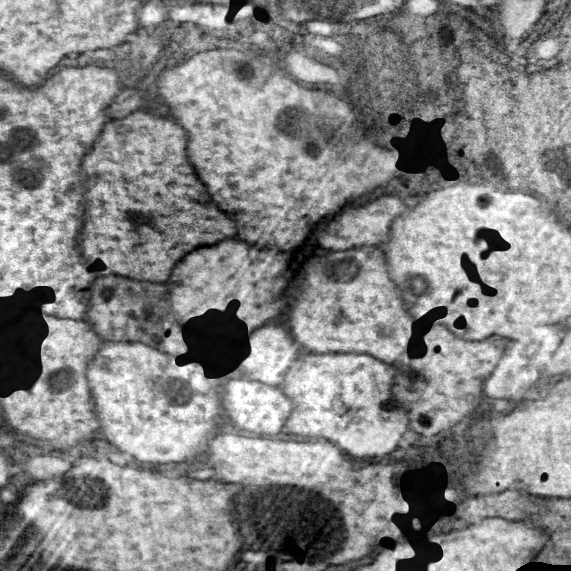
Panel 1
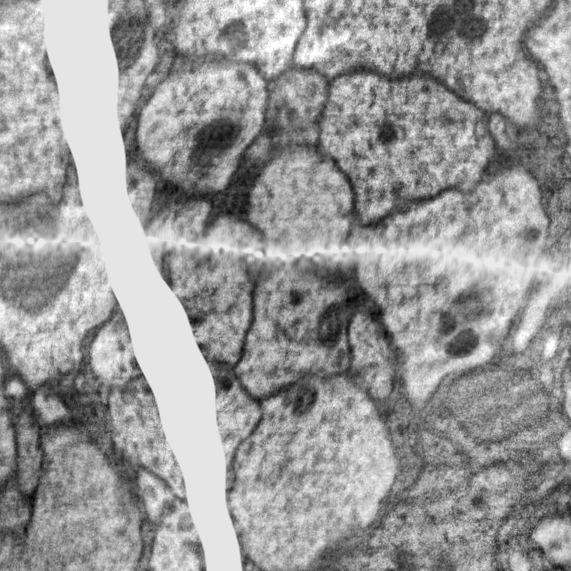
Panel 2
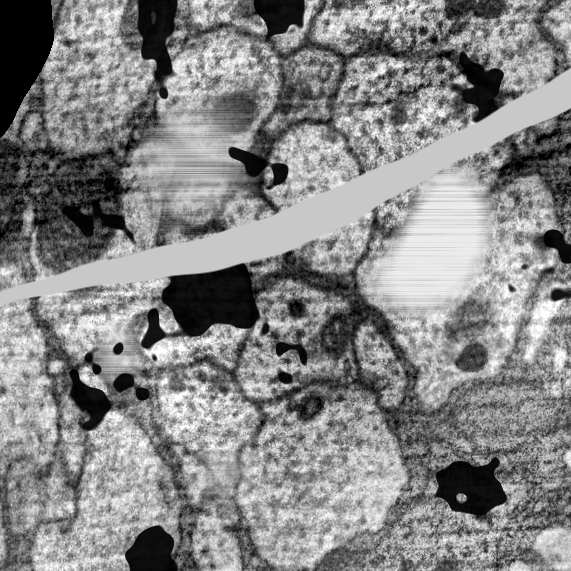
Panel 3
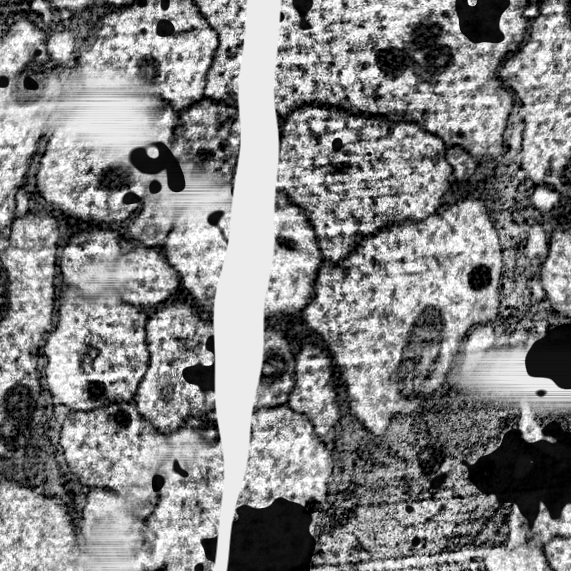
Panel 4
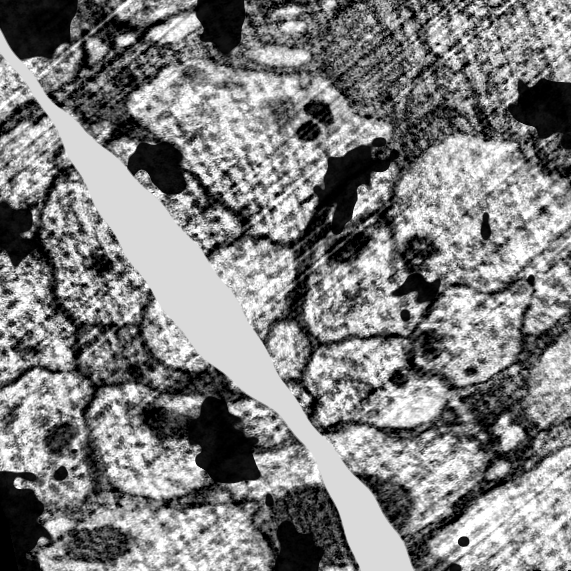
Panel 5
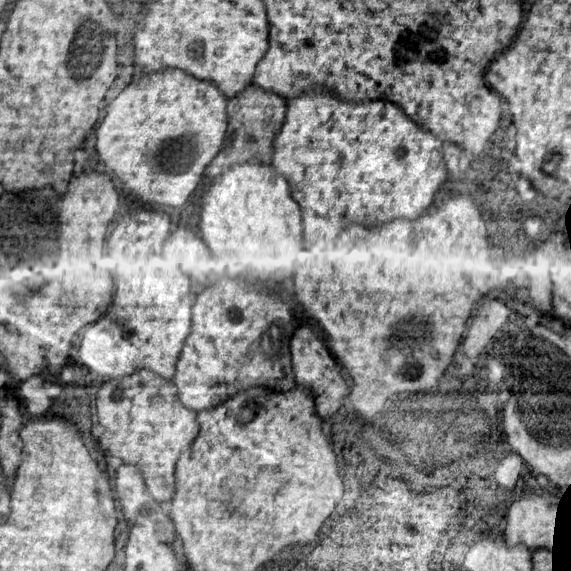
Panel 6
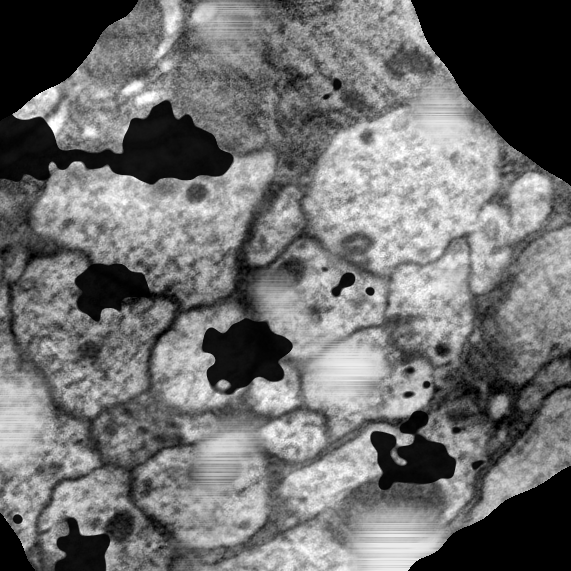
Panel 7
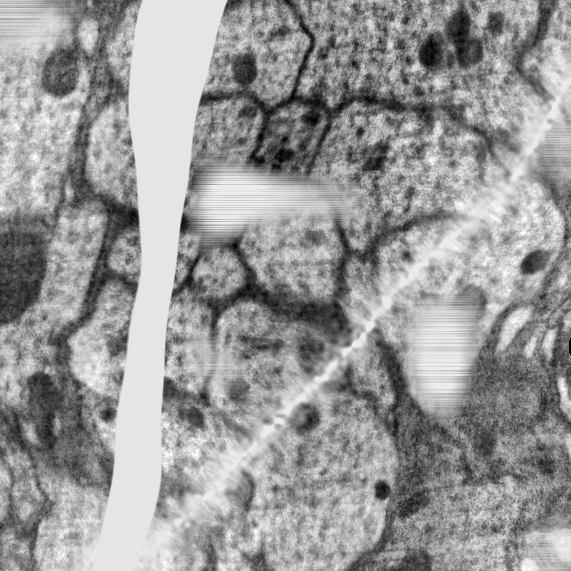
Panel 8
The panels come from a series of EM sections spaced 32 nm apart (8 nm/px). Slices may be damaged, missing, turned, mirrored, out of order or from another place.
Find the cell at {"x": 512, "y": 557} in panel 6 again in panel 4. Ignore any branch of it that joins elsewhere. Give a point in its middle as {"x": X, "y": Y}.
{"x": 524, "y": 569}

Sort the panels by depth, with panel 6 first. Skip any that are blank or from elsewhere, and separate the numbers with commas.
6, 3, 2, 5, 7, 1, 8, 4

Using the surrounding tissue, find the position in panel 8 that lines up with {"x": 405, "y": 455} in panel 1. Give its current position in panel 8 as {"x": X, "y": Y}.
{"x": 68, "y": 390}

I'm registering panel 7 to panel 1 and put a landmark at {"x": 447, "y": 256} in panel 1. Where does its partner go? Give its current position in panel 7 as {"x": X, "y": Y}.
{"x": 368, "y": 202}

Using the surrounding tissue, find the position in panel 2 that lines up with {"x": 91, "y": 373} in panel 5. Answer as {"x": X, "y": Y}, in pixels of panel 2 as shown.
{"x": 284, "y": 82}

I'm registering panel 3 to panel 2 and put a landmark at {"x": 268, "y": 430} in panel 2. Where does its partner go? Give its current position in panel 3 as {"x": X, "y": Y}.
{"x": 271, "y": 435}

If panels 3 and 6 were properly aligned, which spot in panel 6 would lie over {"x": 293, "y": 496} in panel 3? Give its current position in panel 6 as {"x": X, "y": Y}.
{"x": 227, "y": 510}

